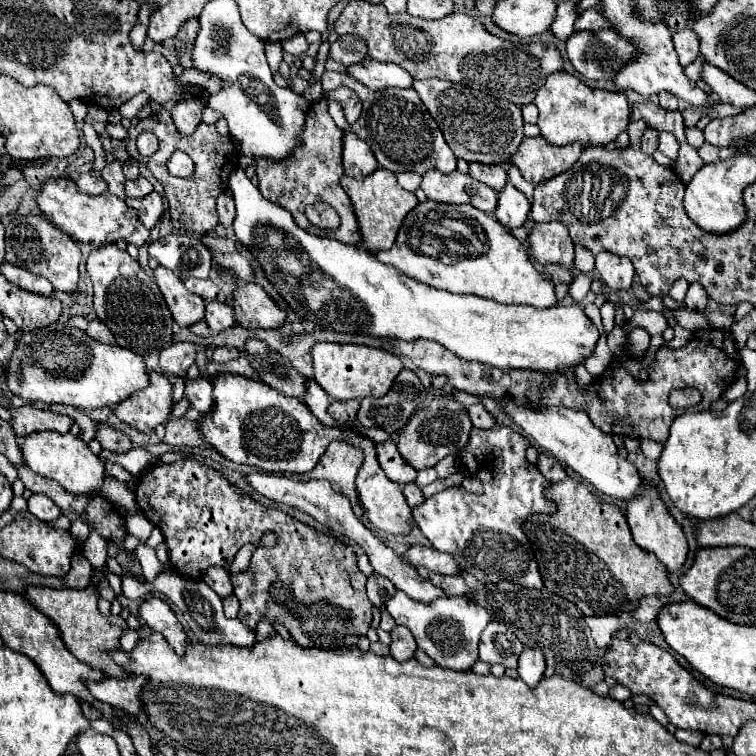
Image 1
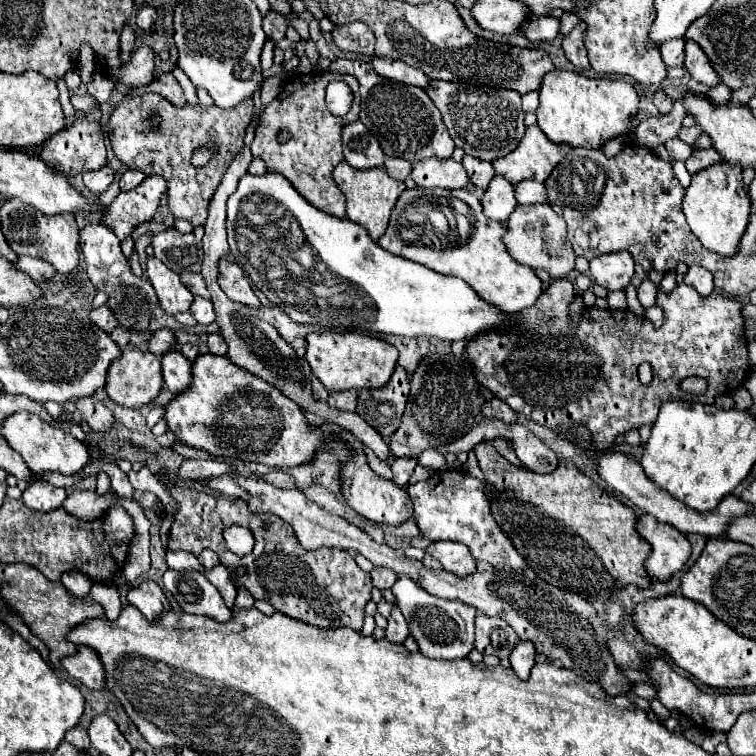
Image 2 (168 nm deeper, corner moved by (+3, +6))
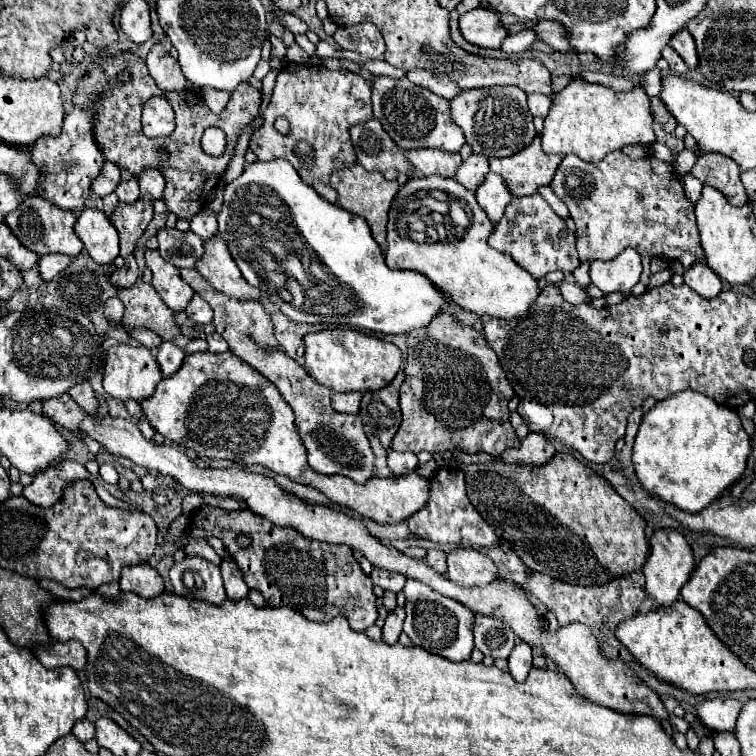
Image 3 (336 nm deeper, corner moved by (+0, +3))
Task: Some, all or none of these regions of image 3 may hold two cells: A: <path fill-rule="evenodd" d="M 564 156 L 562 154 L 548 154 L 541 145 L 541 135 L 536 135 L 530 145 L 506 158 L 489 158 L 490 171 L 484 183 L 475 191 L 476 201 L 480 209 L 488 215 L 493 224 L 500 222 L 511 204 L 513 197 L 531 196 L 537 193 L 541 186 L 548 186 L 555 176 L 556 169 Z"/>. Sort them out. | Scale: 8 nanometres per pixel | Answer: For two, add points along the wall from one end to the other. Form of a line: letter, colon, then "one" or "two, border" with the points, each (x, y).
A: two, border (491, 172), (497, 173), (505, 181), (505, 185), (513, 196)

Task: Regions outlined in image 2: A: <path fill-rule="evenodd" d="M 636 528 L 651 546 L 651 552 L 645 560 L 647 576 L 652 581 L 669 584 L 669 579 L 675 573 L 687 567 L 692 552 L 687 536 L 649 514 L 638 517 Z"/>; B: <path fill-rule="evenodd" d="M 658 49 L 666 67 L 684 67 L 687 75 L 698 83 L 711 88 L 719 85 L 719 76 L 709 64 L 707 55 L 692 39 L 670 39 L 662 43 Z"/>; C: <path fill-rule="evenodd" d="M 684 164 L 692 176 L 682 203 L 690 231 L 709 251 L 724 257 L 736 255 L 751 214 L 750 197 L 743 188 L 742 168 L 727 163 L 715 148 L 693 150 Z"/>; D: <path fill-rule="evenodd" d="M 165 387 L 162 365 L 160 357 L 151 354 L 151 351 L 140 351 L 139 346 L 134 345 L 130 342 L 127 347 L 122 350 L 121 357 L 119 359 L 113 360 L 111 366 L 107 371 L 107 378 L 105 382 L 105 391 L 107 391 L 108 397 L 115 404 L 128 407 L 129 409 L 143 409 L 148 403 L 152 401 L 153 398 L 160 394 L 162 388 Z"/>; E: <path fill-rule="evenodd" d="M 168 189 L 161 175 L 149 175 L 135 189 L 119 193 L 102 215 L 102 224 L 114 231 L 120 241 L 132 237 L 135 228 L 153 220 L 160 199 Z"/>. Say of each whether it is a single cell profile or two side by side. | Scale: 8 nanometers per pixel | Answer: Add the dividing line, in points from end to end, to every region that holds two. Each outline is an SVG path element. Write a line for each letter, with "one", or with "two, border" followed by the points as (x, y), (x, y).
A: one
B: two, border (685, 38), (683, 48), (684, 66)
C: two, border (724, 160), (700, 170), (692, 176)
D: one
E: one

